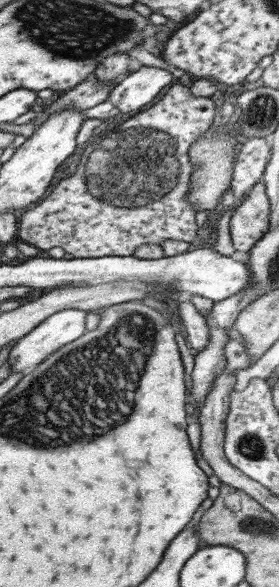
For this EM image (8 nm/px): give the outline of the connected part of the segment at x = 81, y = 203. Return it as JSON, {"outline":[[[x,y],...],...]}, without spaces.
{"outline":[[[173,85],[167,93],[165,93],[160,101],[148,109],[141,111],[123,121],[118,126],[111,128],[108,132],[104,131],[98,135],[89,146],[85,146],[79,163],[76,165],[75,172],[66,179],[61,179],[53,188],[51,193],[41,202],[29,207],[20,213],[19,240],[24,243],[38,247],[43,252],[60,247],[74,258],[105,258],[110,256],[131,256],[137,253],[137,249],[145,244],[163,245],[167,240],[181,240],[186,242],[196,242],[204,233],[204,228],[200,228],[197,224],[197,209],[190,201],[190,192],[192,192],[192,174],[194,174],[195,165],[192,161],[192,146],[198,142],[208,130],[211,124],[215,122],[215,113],[219,110],[215,107],[216,101],[210,97],[194,95],[191,87]]]}

